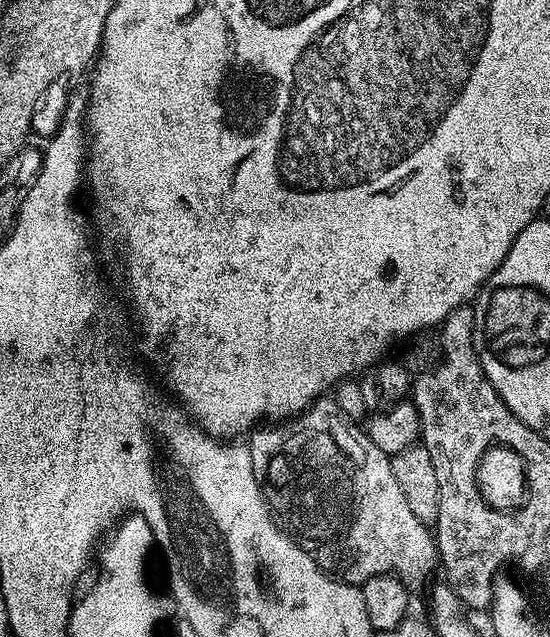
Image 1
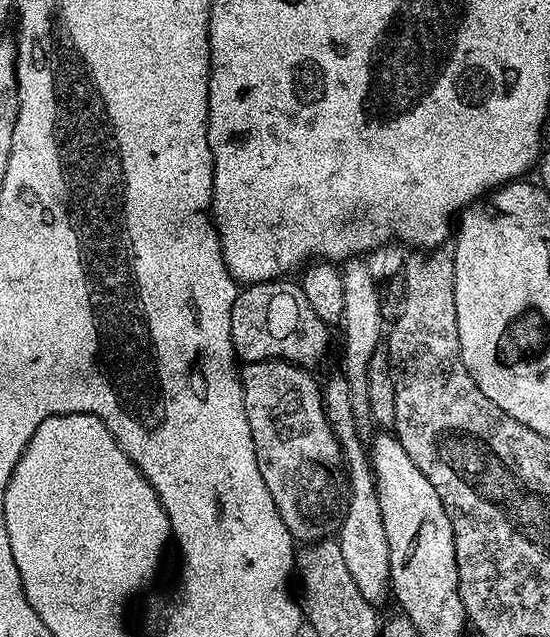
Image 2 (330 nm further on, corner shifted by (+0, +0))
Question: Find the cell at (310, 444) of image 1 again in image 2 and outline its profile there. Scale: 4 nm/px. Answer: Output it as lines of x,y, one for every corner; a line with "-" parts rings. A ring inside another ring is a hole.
263,360
257,364
244,364
242,368
246,418
254,438
258,470
262,470
262,482
266,482
274,498
274,506
278,506
278,514
296,542
329,539
339,529
346,507
346,492
341,477
339,480
328,469
335,460
337,463
340,443
324,412
321,385
316,385
312,376
315,375
311,371
299,368
297,364
287,364
284,360

